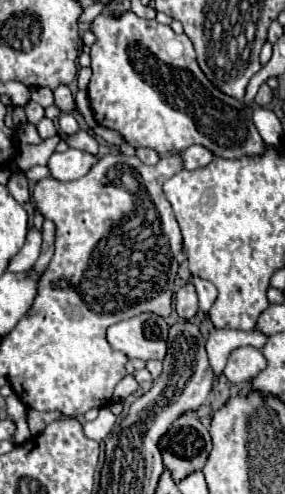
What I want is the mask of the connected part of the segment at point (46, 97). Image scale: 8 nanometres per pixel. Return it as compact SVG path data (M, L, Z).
M38 87L38 89L32 89L30 99L32 99L32 101L36 101L36 103L40 103L42 107L48 107L48 105L52 105L54 95L52 95L50 87Z

